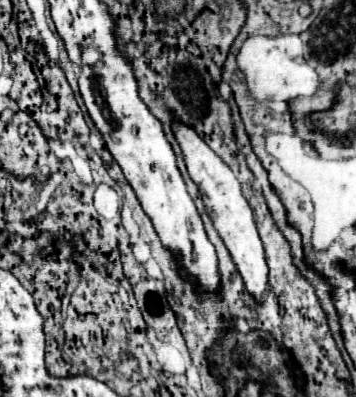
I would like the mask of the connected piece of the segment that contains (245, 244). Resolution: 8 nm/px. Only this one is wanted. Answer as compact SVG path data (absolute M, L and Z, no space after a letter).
M176 124L174 132L176 132L176 138L180 142L186 166L188 166L188 174L200 188L206 212L212 218L214 228L218 230L222 242L226 244L226 248L228 248L228 252L230 252L230 256L232 256L232 260L234 260L234 264L236 264L248 292L252 294L252 298L256 302L262 302L262 294L266 294L270 290L268 262L266 262L266 256L264 256L262 240L260 240L258 230L256 230L252 208L246 202L246 198L242 196L242 192L240 192L240 182L232 174L232 170L206 146L206 142L202 142L198 138L198 134L194 134L194 130L190 130L188 126Z

